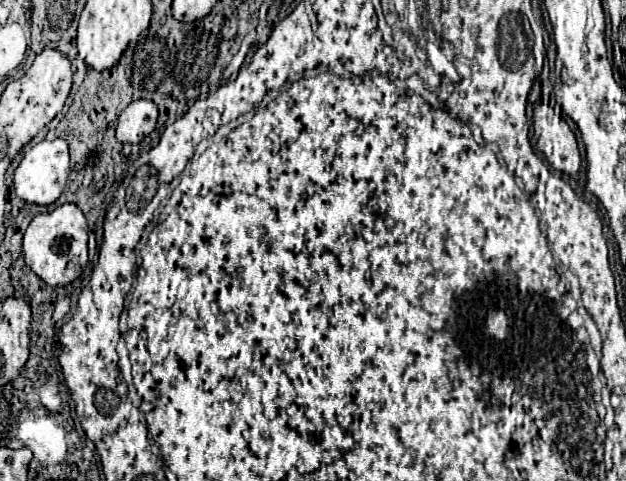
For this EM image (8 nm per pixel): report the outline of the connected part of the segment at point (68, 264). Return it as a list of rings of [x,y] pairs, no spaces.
[[[62,204],[54,212],[38,214],[24,234],[26,266],[48,286],[74,282],[88,264],[88,224],[76,204]]]

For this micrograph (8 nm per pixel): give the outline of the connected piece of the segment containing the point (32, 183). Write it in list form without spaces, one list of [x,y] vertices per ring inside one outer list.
[[[62,138],[42,140],[36,146],[32,146],[24,154],[22,162],[16,166],[16,170],[14,170],[14,192],[20,200],[24,200],[28,204],[48,206],[60,198],[60,194],[68,182],[68,174],[70,174],[68,144]]]

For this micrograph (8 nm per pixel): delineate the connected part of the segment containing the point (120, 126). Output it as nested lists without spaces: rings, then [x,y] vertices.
[[[134,100],[126,106],[126,110],[118,116],[116,138],[122,144],[138,144],[146,138],[158,118],[158,108],[152,100]]]

